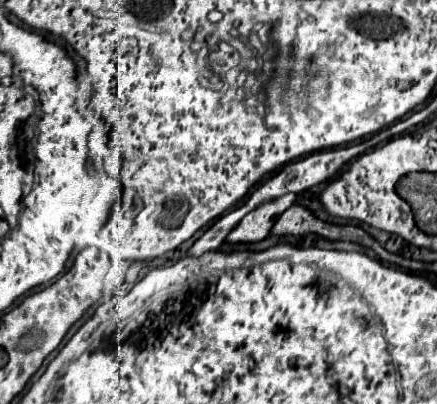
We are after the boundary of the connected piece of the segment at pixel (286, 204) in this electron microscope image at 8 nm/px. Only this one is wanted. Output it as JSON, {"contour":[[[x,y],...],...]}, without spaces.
{"contour":[[[284,194],[276,200],[264,202],[260,204],[260,208],[254,208],[252,212],[248,212],[248,216],[244,216],[244,220],[240,220],[240,224],[228,234],[230,244],[252,244],[252,242],[260,242],[268,236],[272,224],[276,222],[276,218],[292,206],[292,202],[296,200],[296,194]]]}

